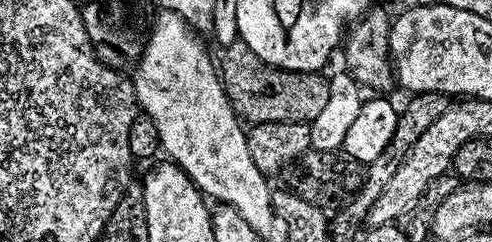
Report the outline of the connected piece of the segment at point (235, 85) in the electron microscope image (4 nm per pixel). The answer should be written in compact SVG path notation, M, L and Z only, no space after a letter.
M243 41L224 47L219 54L219 73L225 94L238 118L254 122L311 123L326 107L329 78L321 72L295 72L267 64Z

